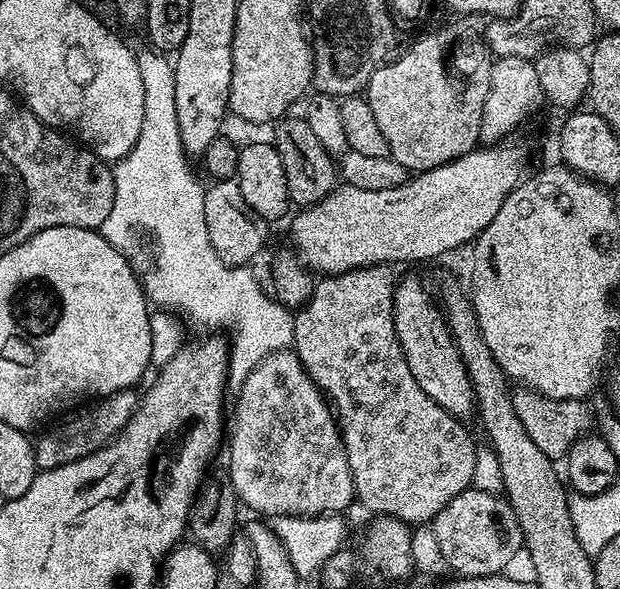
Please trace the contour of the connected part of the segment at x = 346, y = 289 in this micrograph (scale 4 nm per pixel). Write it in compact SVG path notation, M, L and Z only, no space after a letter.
M375 264L369 268L355 268L349 272L342 272L337 276L324 276L317 279L312 285L312 297L305 302L304 307L299 309L294 316L294 330L292 331L291 347L294 349L296 356L304 363L306 374L319 386L321 392L330 401L335 415L338 417L340 425L340 438L344 442L346 450L346 462L350 462L352 471L352 485L356 487L355 499L361 500L370 511L374 512L377 517L392 517L401 520L402 523L409 526L416 524L427 525L450 498L456 498L468 488L473 487L472 479L474 478L474 462L478 444L472 441L472 436L463 428L461 421L452 416L418 382L414 382L414 374L410 374L410 366L406 366L406 358L400 349L398 334L394 330L394 276L391 276L387 267Z

